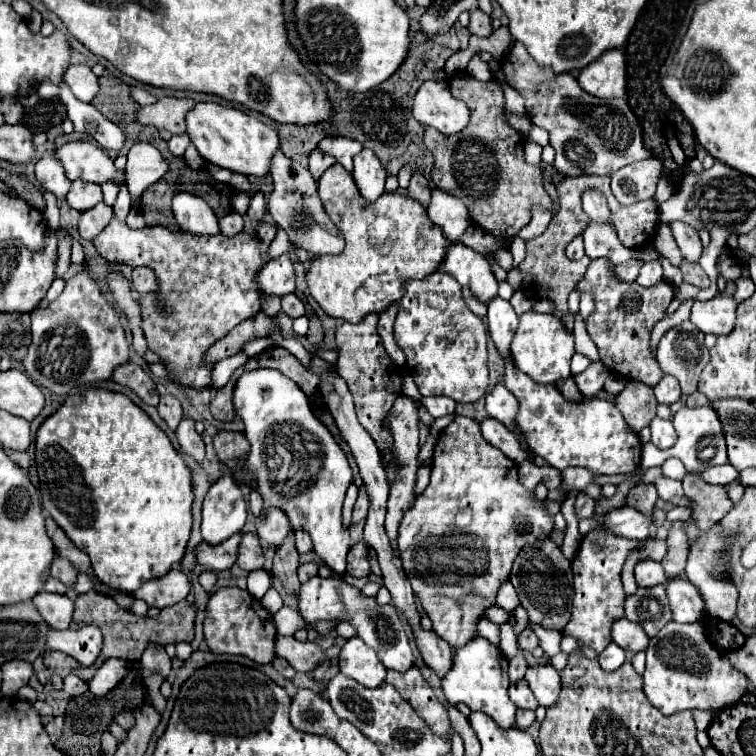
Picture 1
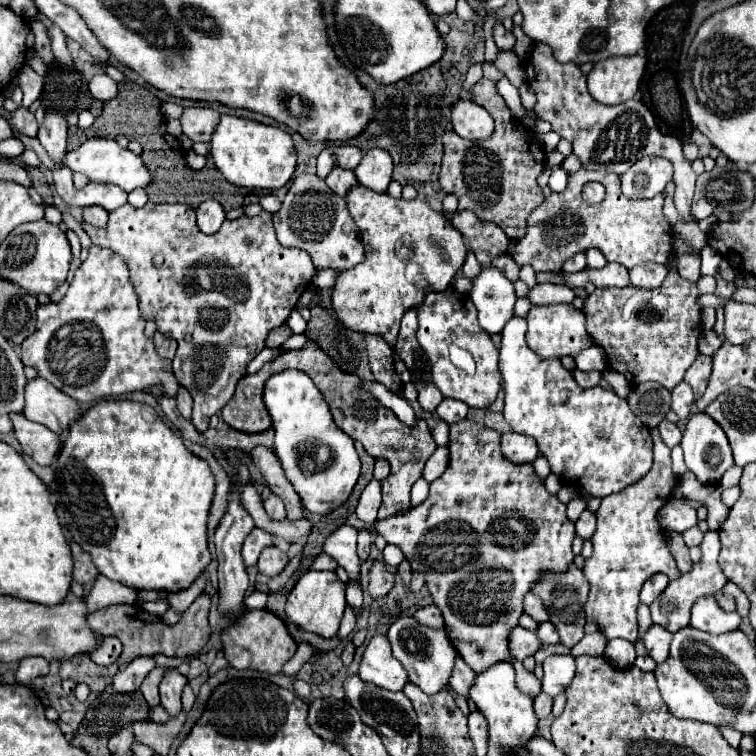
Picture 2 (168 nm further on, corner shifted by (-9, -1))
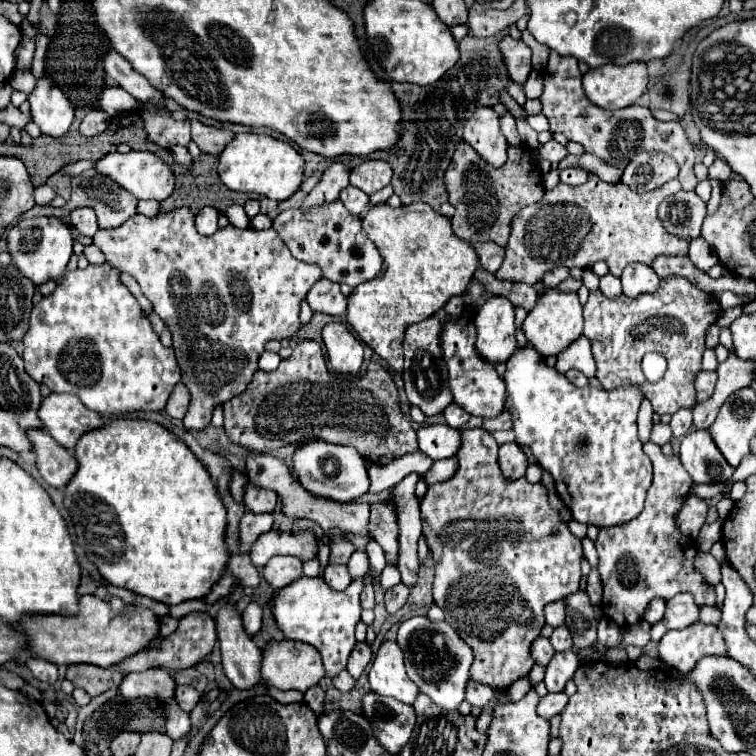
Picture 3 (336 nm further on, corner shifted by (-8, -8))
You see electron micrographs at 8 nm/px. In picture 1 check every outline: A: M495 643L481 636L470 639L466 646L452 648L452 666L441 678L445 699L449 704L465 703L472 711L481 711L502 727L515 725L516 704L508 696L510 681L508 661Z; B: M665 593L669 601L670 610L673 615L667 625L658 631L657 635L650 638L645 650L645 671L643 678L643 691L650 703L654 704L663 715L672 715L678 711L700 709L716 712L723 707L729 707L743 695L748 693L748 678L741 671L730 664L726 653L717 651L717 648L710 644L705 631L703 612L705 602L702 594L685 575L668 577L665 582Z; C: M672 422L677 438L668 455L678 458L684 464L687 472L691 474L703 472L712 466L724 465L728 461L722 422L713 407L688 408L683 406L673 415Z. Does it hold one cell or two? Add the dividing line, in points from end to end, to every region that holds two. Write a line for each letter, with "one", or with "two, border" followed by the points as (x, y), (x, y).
A: one
B: two, border (673, 620), (682, 623), (700, 621)
C: one

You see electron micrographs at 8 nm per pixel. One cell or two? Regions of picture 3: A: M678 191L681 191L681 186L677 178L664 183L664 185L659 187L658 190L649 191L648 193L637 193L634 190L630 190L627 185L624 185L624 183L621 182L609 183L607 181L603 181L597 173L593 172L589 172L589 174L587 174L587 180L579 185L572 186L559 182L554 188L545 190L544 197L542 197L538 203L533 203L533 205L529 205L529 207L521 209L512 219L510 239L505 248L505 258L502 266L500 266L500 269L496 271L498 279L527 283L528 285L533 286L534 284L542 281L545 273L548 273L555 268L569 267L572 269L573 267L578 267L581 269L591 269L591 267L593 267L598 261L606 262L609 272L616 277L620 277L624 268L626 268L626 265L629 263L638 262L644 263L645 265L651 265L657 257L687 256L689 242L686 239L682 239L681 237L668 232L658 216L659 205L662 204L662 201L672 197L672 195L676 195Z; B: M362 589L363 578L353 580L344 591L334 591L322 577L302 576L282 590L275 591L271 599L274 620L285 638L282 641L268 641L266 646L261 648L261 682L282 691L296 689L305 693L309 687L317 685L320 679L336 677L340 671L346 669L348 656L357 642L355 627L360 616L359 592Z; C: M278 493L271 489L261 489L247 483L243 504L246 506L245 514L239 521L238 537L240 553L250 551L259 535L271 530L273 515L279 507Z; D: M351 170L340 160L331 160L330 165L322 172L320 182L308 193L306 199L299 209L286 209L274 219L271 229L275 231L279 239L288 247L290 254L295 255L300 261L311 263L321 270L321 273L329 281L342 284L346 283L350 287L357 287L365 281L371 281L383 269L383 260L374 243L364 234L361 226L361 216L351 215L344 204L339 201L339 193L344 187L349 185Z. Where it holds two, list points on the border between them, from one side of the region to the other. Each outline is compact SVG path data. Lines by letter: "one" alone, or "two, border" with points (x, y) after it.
A: one
B: two, border (285, 638), (288, 637), (293, 640), (309, 643), (320, 655), (326, 676)
C: two, border (246, 509), (256, 513), (273, 514)
D: two, border (338, 200), (325, 201), (321, 205), (313, 206), (309, 209), (301, 209)

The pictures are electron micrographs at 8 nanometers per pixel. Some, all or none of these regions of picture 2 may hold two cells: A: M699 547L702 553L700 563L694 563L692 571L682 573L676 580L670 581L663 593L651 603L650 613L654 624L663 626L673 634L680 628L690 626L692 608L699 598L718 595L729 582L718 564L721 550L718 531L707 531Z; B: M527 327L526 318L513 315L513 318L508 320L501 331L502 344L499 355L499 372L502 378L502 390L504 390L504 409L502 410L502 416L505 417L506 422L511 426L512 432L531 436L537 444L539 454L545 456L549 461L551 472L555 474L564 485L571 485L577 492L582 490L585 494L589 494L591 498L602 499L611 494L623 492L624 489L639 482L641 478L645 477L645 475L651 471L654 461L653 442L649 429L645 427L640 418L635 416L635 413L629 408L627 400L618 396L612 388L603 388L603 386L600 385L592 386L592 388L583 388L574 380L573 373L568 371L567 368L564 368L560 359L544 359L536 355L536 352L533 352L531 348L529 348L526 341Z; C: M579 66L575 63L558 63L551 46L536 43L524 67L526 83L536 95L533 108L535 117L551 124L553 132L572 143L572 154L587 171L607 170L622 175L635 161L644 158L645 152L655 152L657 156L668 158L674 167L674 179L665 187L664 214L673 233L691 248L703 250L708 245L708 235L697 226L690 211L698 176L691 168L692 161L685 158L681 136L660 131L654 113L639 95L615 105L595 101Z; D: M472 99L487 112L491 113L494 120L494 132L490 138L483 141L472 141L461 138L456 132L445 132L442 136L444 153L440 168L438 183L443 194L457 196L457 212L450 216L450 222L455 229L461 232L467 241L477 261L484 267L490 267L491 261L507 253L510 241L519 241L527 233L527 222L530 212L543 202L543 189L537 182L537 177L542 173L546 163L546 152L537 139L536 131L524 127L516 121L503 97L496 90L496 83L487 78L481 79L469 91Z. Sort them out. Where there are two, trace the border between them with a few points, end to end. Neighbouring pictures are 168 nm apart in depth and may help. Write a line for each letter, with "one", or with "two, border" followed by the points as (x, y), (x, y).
A: one
B: one
C: two, border (673, 180), (675, 186), (672, 196), (674, 206), (685, 220), (694, 222)
D: two, border (457, 212), (469, 210), (481, 220), (493, 222), (510, 240)

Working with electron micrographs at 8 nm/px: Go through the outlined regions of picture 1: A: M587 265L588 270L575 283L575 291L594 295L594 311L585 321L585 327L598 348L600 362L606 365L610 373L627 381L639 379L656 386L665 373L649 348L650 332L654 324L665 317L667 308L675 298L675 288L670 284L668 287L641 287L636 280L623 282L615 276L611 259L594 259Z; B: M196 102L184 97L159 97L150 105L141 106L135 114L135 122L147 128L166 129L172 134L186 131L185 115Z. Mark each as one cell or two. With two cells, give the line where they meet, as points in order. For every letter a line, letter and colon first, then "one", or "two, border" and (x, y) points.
A: one
B: one

